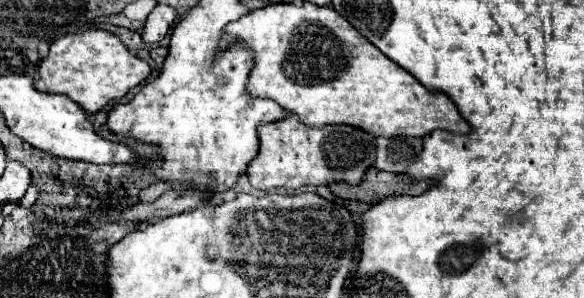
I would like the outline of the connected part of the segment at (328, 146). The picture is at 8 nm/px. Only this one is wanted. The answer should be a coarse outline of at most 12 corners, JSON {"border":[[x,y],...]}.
{"border":[[260,125],[248,165],[256,189],[346,181],[374,167],[376,135]]}

